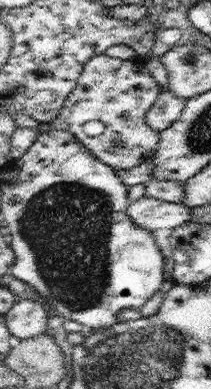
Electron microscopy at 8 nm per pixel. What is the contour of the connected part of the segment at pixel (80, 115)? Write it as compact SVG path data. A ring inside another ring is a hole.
M105 54L98 55L88 63L63 113L56 122L51 122L51 127L74 133L104 163L116 167L120 173L132 171L142 163L155 159L160 150L161 133L148 123L148 114L159 101L163 87L158 85L148 67L148 59L143 56L124 61ZM96 120L106 125L105 132L95 137L87 135L84 131L86 123Z

